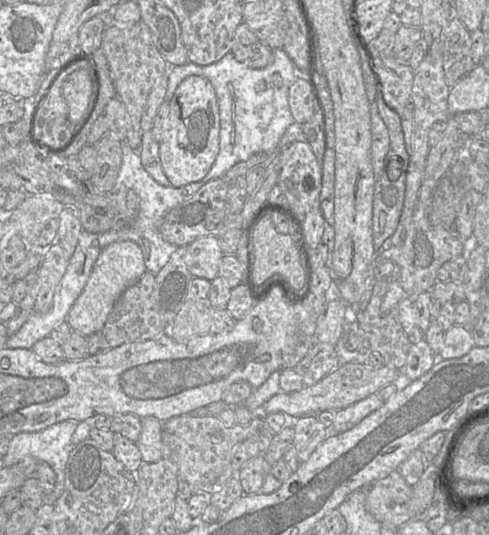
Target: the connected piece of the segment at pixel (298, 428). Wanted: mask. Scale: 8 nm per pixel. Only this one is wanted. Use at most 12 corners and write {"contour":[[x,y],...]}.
{"contour":[[316,415],[295,419],[292,445],[305,462],[326,438]]}

